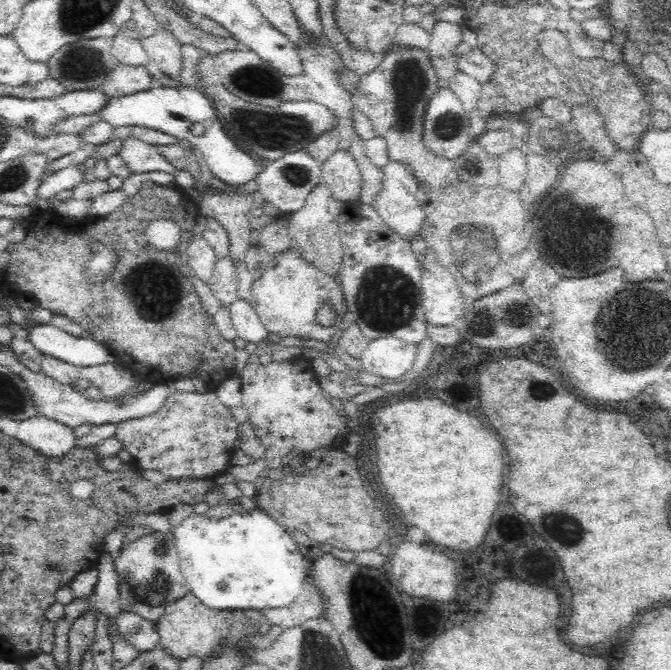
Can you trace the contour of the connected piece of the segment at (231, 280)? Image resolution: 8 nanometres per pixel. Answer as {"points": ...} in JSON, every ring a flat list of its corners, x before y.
{"points":[[229,254,216,261,216,268,208,285,220,306,229,310,229,306,238,300,236,267,234,267]]}

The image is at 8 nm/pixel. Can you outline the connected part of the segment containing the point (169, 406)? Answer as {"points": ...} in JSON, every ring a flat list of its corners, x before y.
{"points":[[212,389,205,394,172,394,156,414,128,418,118,422,114,430,120,448,130,453,136,469,157,470,164,474,167,483,182,477,206,479,225,473,232,466,234,440,238,435,232,411,218,401]]}

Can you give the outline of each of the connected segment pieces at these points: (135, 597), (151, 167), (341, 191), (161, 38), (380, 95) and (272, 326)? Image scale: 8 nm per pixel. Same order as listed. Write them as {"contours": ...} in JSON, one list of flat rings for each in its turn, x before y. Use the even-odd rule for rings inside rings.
{"contours":[[[172,532,142,534,115,556,115,571,119,578,120,606,123,612,134,613,146,620,156,622,162,618,166,605,190,592,187,580,181,571,179,554]],[[132,136,125,138,122,143,119,155,130,169,130,174,143,172,167,172,175,174,177,168,172,166,156,150,155,145,151,145]],[[337,150,321,163,321,182,330,190,331,198,345,203,361,194,363,178,350,153]],[[160,27,156,34,148,38,140,36,139,40,148,57,146,70,156,85,176,88,181,86,181,42,174,39,174,35,164,27]],[[392,47,378,68,358,80,356,88,350,92,350,101,370,119,375,135,386,141,391,161,408,165,416,181,428,185,428,189,441,191,457,179,458,168,455,161,430,152,423,141,426,107,439,89,437,84,427,50]],[[290,248,282,254,271,259,271,263,264,274,253,282,249,293,252,308,265,327,267,333,274,333,278,337,296,336,302,339,314,339,329,342,343,329,346,313,346,301,341,291,338,278,327,275,322,271,308,265,300,251],[324,303,336,311,336,322,330,327,321,326,316,320,318,308]]]}

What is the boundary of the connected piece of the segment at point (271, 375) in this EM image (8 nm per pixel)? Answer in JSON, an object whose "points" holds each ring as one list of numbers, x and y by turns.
{"points":[[304,354,294,357,284,362,272,362,270,365,247,363,242,370,240,378,241,392,243,397,243,407,249,415,249,423,256,436,265,446,265,458,269,470,282,470,285,466,295,460,296,457,305,456,312,450,320,448,336,448,334,444,340,444,346,438,344,424,346,418,332,410,329,395,315,381,315,375,311,369,310,358,305,358]]}

